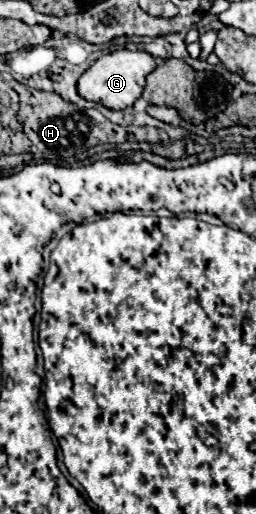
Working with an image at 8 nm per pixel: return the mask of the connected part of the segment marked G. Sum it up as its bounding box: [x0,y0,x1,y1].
[78,49,156,111]

